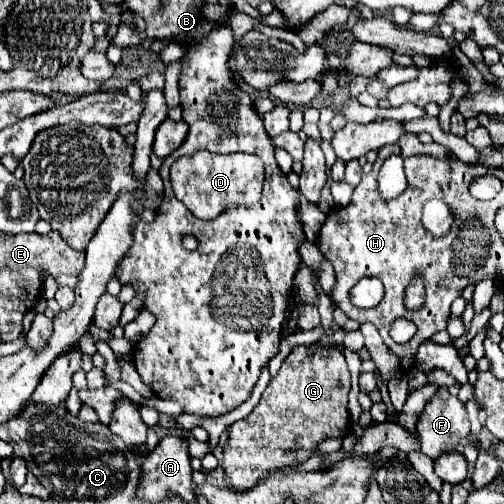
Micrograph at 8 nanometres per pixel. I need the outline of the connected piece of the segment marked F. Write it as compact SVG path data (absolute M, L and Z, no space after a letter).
M439 386L417 416L415 428L421 434L421 452L435 460L439 454L455 450L455 442L469 434L465 404L451 396L447 386Z

